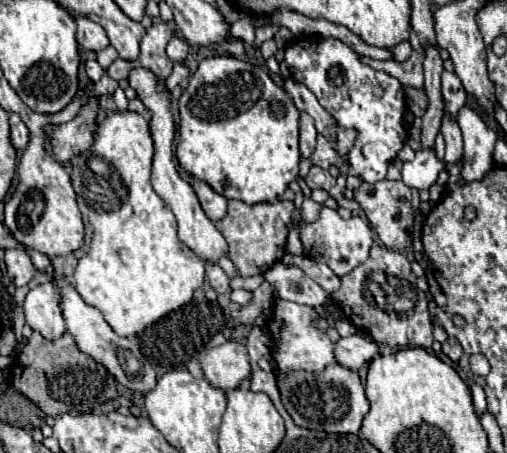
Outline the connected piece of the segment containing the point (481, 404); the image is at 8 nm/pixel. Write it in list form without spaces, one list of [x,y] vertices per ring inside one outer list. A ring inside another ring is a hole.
[[[472,385],[472,397],[474,397],[474,409],[476,409],[476,413],[478,413],[478,415],[486,413],[486,409],[488,409],[488,403],[486,403],[486,395],[484,395],[482,387],[478,387],[478,385]]]

